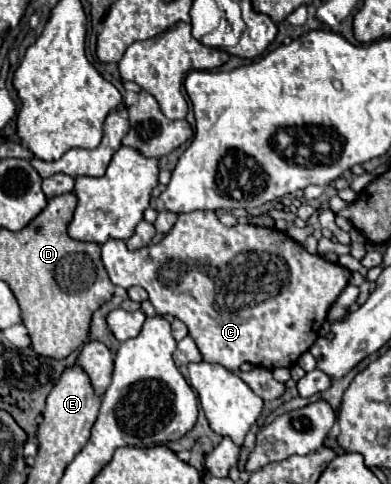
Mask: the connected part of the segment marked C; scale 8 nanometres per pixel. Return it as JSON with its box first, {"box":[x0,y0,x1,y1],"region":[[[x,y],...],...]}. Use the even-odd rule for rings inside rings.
{"box":[102,211,350,369],"region":[[[214,211],[178,215],[178,221],[160,243],[136,251],[128,251],[120,239],[110,239],[102,245],[102,263],[114,285],[124,289],[134,285],[144,287],[156,313],[182,319],[204,361],[220,363],[226,369],[238,369],[242,363],[264,369],[296,365],[298,357],[316,341],[330,305],[350,279],[346,267],[308,253],[304,245],[296,243],[284,231],[250,223],[226,227],[218,221]]]}

